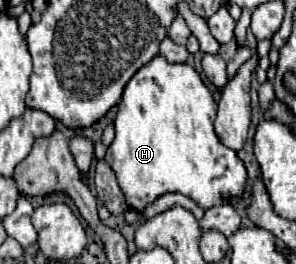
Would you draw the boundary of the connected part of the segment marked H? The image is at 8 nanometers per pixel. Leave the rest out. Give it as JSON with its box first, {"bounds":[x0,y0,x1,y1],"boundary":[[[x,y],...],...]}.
{"bounds":[106,56,246,212],"boundary":[[[156,56],[138,70],[138,74],[134,74],[118,102],[118,114],[114,120],[116,138],[106,152],[106,162],[110,162],[130,208],[142,212],[150,202],[166,192],[180,192],[204,210],[210,206],[230,204],[242,196],[246,186],[246,168],[236,152],[224,146],[214,134],[214,118],[216,102],[200,80],[200,74],[190,64],[170,64],[162,56]]]}

